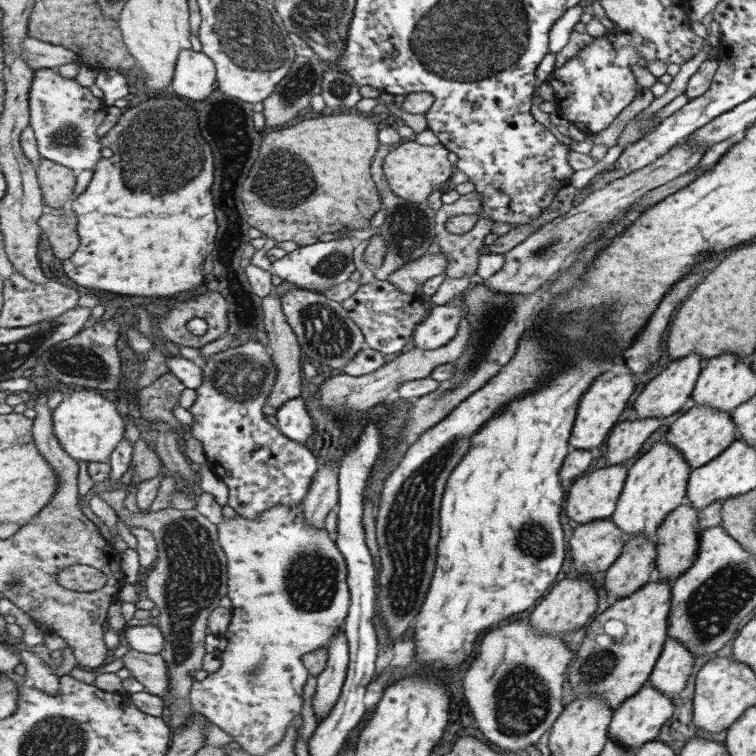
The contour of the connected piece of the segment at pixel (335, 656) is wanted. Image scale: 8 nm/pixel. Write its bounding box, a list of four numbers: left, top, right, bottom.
[311,627,348,726]

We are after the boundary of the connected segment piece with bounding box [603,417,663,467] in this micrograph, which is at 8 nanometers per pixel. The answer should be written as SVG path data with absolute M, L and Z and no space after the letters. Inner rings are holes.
M644 418L621 421L614 426L604 440L603 455L608 463L605 467L617 465L631 458L643 446L643 442L653 434L663 418Z

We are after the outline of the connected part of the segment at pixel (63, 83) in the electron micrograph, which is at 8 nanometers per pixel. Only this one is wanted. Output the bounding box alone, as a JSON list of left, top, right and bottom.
[27,68,107,173]

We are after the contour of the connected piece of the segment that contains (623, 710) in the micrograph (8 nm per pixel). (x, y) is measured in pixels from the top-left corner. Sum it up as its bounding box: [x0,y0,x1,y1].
[607,683,673,750]

